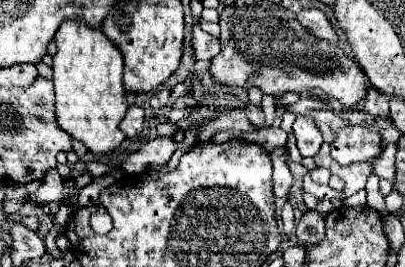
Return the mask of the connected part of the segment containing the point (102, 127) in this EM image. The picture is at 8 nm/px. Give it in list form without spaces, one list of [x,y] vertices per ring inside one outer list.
[[[63,22],[61,30],[55,34],[55,42],[59,52],[53,56],[53,84],[55,84],[55,120],[57,126],[67,132],[71,138],[83,142],[83,146],[95,154],[95,156],[107,156],[113,150],[117,150],[123,140],[127,138],[119,122],[125,118],[127,112],[127,92],[121,82],[123,74],[123,56],[117,52],[117,46],[107,40],[107,36],[101,30],[85,28],[83,22]]]

